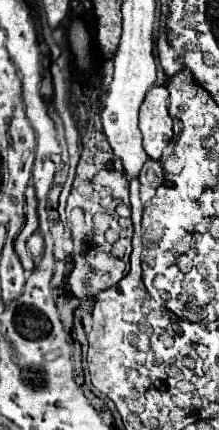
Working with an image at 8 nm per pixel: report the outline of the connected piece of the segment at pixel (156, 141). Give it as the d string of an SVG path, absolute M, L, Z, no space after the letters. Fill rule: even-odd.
M153 86L143 104L139 116L139 128L143 132L143 148L149 158L159 160L165 146L173 136L173 120L169 114L167 86Z

